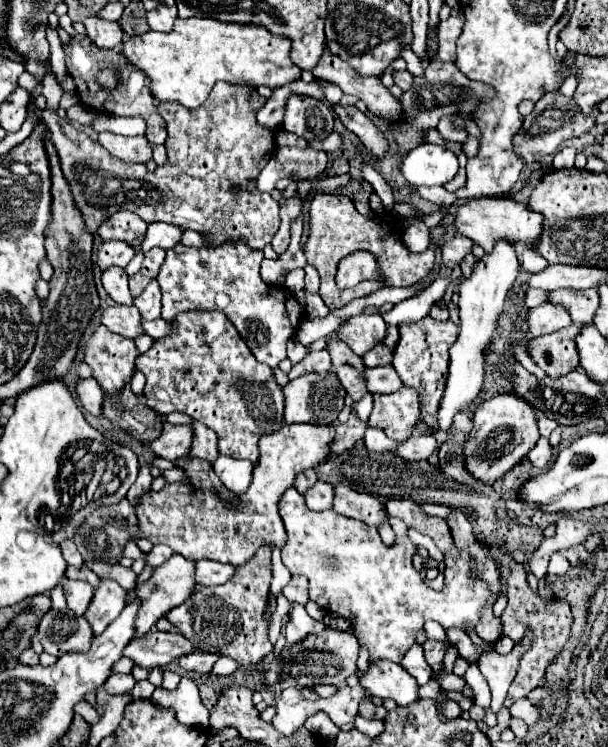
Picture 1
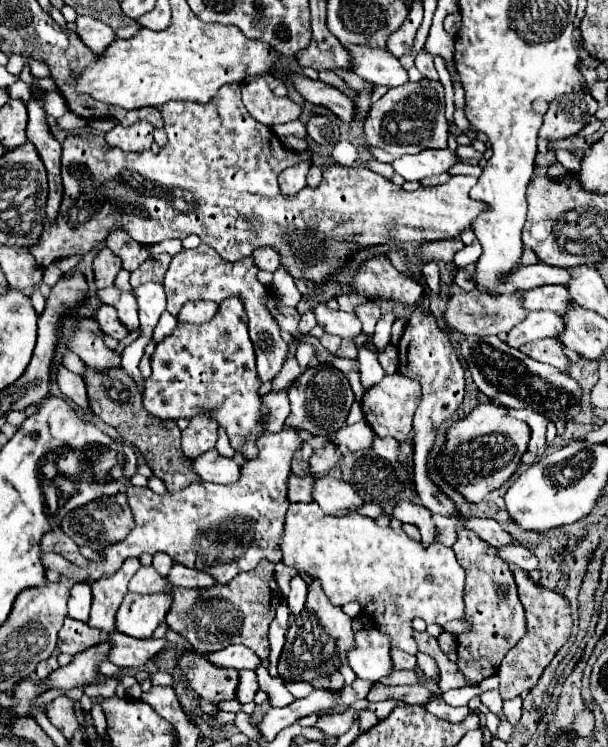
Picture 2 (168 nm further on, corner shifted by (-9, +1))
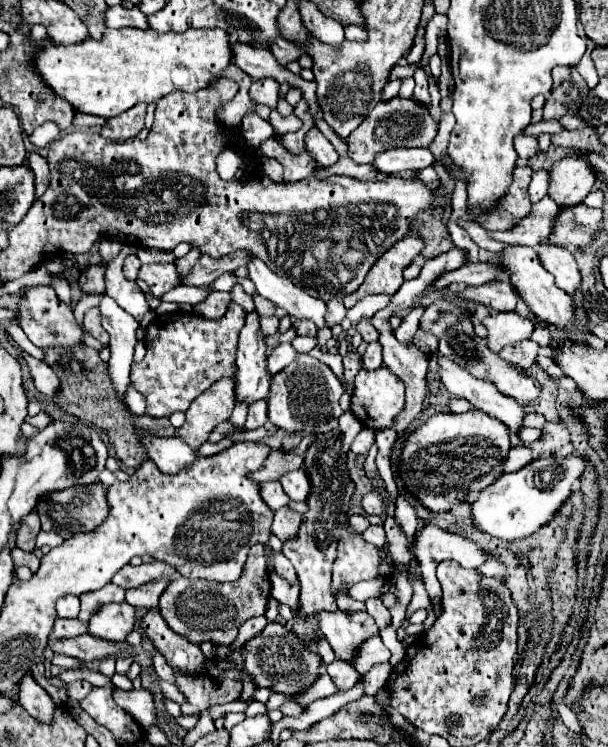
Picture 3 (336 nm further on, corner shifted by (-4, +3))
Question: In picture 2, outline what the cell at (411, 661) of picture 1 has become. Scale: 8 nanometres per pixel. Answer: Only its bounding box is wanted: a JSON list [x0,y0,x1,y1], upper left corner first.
[391,648,417,670]

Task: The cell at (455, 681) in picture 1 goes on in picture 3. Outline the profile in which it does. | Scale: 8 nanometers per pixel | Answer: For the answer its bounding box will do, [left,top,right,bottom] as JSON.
[280,684,364,730]

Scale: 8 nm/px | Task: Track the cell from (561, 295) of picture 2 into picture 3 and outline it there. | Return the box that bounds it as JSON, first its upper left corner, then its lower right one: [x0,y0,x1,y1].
[460,282,522,312]

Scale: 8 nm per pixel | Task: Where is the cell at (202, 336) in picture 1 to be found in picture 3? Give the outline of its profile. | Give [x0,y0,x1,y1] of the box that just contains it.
[130,302,246,418]

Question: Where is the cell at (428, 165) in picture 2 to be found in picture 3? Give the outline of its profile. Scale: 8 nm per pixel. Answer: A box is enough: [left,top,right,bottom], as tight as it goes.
[374,148,434,174]

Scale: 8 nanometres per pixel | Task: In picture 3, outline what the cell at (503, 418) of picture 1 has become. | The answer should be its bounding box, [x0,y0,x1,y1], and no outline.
[400,410,510,512]

